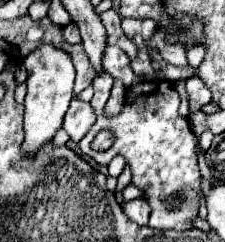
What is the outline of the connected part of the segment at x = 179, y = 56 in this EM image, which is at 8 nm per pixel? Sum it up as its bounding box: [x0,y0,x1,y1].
[150,31,190,67]

